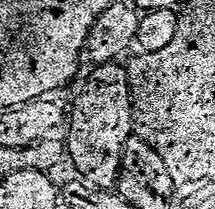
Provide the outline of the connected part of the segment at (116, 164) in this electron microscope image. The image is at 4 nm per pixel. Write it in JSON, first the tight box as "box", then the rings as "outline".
{"box":[65,62,137,190],"outline":[[[116,62],[113,64],[100,64],[94,69],[95,73],[87,80],[87,85],[83,88],[83,93],[75,100],[75,109],[72,107],[69,112],[69,127],[65,137],[65,152],[69,157],[69,164],[79,171],[78,179],[86,184],[88,188],[102,188],[104,190],[111,190],[118,185],[119,171],[123,169],[123,154],[127,151],[127,143],[133,139],[133,125],[135,123],[135,113],[137,111],[136,101],[133,99],[133,92],[131,96],[131,80],[127,77],[127,72],[122,68],[122,63]]]}

